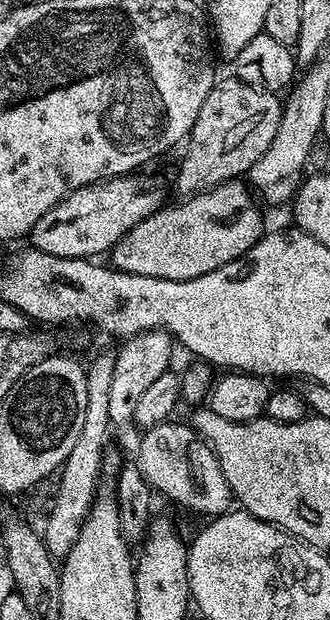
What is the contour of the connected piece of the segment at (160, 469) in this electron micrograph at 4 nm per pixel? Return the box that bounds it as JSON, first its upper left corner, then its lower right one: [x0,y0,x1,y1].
[137,419,233,519]

